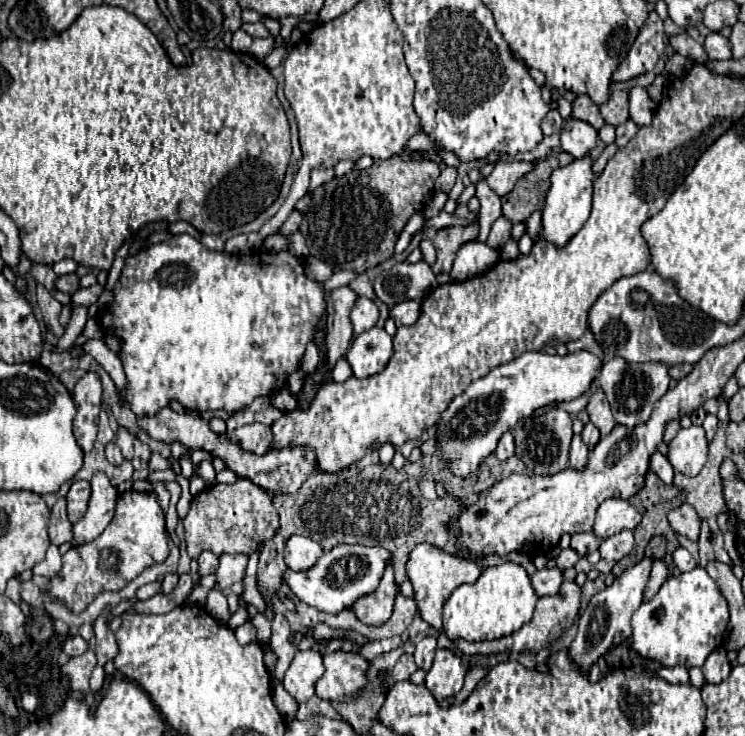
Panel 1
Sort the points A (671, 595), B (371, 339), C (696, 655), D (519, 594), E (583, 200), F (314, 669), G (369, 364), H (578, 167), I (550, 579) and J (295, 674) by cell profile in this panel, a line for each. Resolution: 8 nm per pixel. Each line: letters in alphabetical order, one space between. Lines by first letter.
A C
B G
D
E H
F J
I

